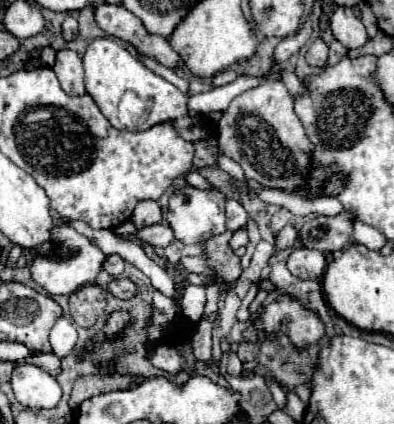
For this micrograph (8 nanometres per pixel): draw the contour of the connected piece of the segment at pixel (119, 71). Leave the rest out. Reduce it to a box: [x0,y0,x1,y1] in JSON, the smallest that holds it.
[84,39,210,141]

